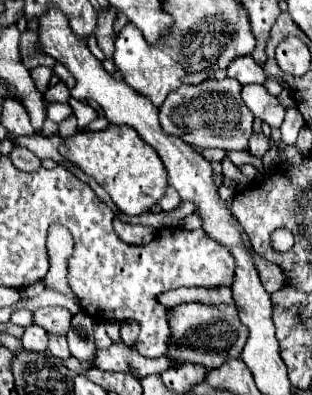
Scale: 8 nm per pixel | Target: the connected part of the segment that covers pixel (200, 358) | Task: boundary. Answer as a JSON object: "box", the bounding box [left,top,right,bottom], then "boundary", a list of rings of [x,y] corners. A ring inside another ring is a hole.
{"box":[166,304,248,368],"boundary":[[[178,304],[168,310],[168,324],[170,324],[170,346],[166,350],[166,358],[174,360],[176,364],[192,362],[210,368],[222,366],[228,358],[240,358],[240,350],[244,348],[244,342],[248,338],[248,328],[236,318],[236,306],[206,306],[206,304]]]}

